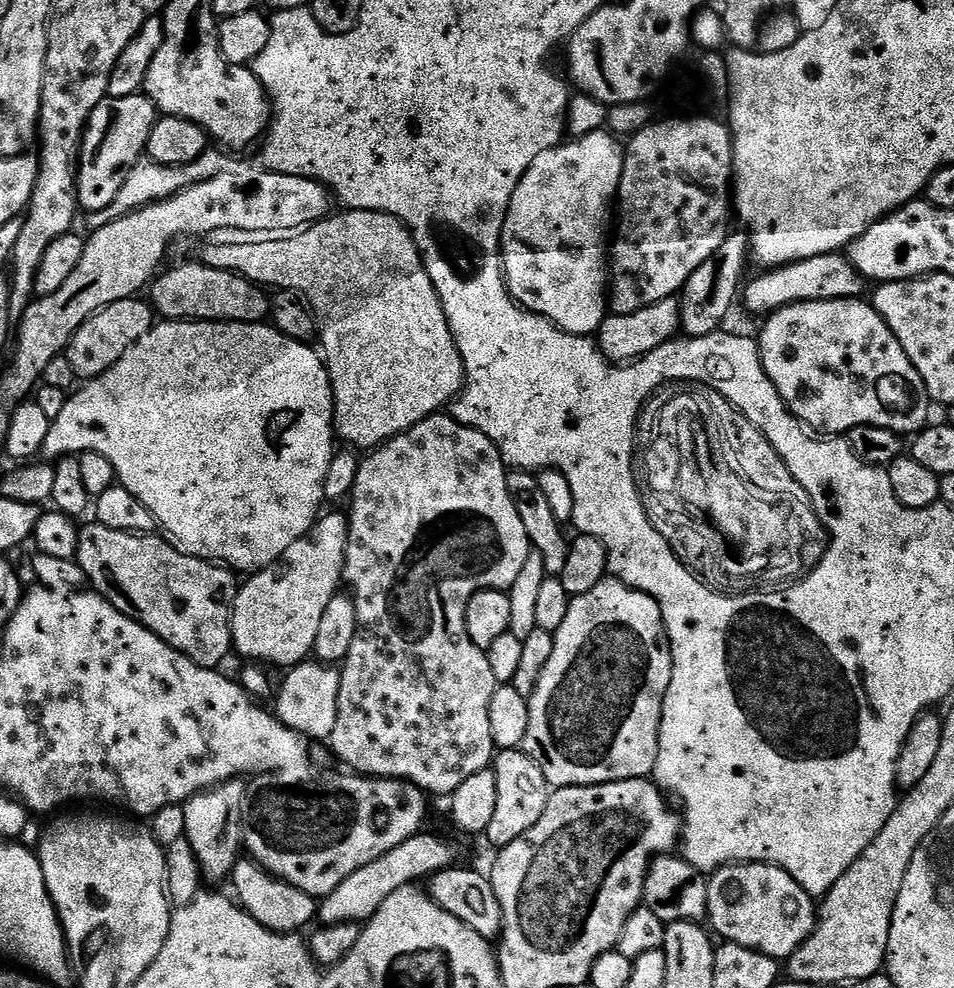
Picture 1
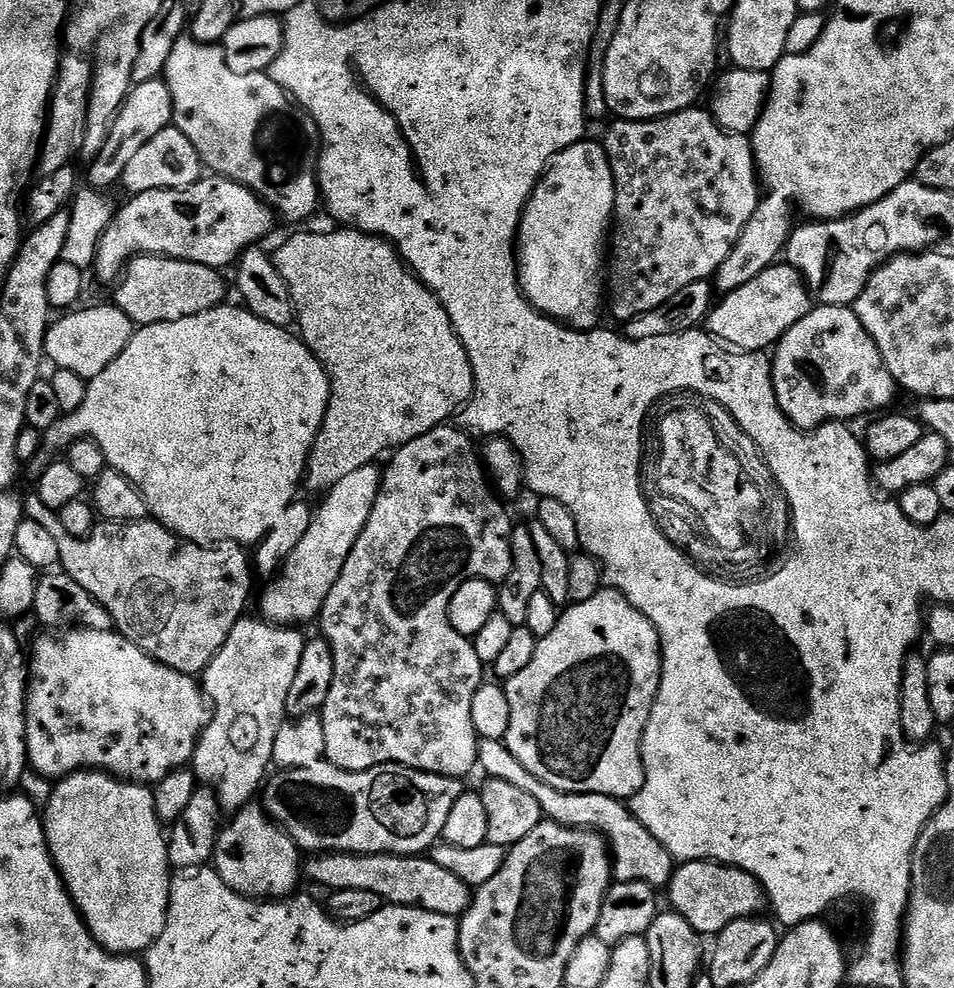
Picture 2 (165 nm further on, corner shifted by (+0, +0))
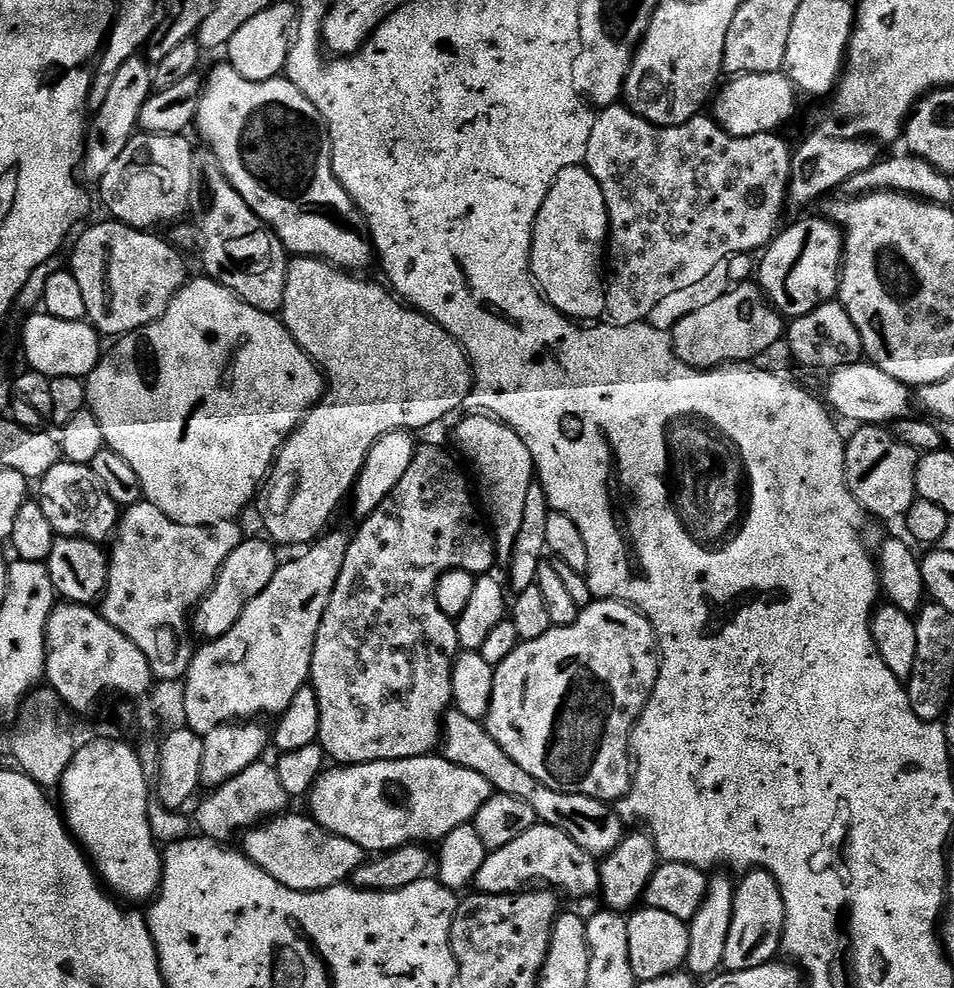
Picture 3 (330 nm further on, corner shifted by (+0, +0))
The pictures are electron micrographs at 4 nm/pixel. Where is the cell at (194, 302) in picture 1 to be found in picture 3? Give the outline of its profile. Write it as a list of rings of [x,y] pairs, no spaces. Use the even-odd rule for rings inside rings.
[[[107,223],[96,224],[81,234],[80,241],[76,244],[76,253],[72,256],[70,271],[82,290],[88,323],[101,337],[119,338],[129,332],[137,332],[158,319],[170,306],[177,292],[184,287],[186,275],[184,276],[183,258],[175,252],[177,249],[167,239],[159,240],[151,231],[131,228],[128,224]]]

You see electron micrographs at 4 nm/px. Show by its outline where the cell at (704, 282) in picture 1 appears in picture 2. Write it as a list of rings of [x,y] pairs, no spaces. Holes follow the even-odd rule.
[[[771,193],[761,199],[758,210],[754,212],[753,218],[743,228],[734,250],[729,254],[726,262],[722,262],[722,266],[716,272],[714,288],[717,293],[727,294],[738,290],[738,286],[746,286],[746,282],[758,278],[758,274],[762,274],[762,270],[766,270],[777,263],[787,247],[788,239],[794,227],[792,212],[794,213],[793,205],[785,196]]]

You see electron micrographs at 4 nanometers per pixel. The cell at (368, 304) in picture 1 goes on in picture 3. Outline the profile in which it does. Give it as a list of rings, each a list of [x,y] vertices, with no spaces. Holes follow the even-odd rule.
[[[301,256],[293,259],[288,265],[282,319],[285,326],[288,327],[289,334],[298,342],[298,346],[302,346],[304,353],[320,369],[326,381],[326,387],[318,403],[306,413],[304,420],[298,425],[296,431],[289,436],[288,441],[280,448],[280,452],[272,464],[272,470],[268,474],[266,486],[261,487],[258,493],[260,520],[264,523],[265,530],[268,531],[266,533],[267,539],[276,546],[281,546],[280,544],[311,545],[329,527],[327,524],[331,522],[332,515],[336,512],[336,507],[343,500],[345,503],[349,499],[352,489],[356,487],[356,479],[366,462],[366,454],[370,454],[374,442],[378,442],[378,438],[382,438],[382,434],[407,432],[409,430],[417,430],[416,428],[428,428],[431,424],[436,424],[439,420],[446,419],[451,412],[458,411],[460,407],[463,409],[468,395],[472,393],[474,383],[472,365],[468,359],[468,353],[465,352],[460,343],[441,324],[434,322],[428,316],[423,316],[415,308],[397,299],[383,283],[380,285],[375,284],[372,280],[359,280],[356,276],[359,275],[342,268],[336,268],[324,260],[316,259],[315,256]]]

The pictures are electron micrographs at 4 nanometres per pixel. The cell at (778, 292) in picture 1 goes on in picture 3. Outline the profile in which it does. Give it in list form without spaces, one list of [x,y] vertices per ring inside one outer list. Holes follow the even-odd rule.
[[[749,282],[730,290],[718,302],[705,306],[702,310],[694,310],[694,314],[686,314],[682,322],[672,327],[672,349],[682,362],[686,362],[691,368],[703,368],[705,370],[717,366],[727,365],[729,362],[752,362],[755,356],[768,352],[776,343],[781,343],[786,332],[786,320],[771,304],[764,298],[755,283]]]

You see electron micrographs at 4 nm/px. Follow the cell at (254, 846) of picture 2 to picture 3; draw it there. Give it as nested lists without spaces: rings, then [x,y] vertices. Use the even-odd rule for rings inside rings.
[[[267,762],[246,766],[242,774],[230,778],[222,786],[211,789],[207,795],[200,805],[195,805],[197,808],[194,824],[197,829],[200,827],[201,837],[217,842],[228,842],[235,832],[244,834],[269,818],[287,813],[290,808],[290,798],[278,778],[278,770]]]

